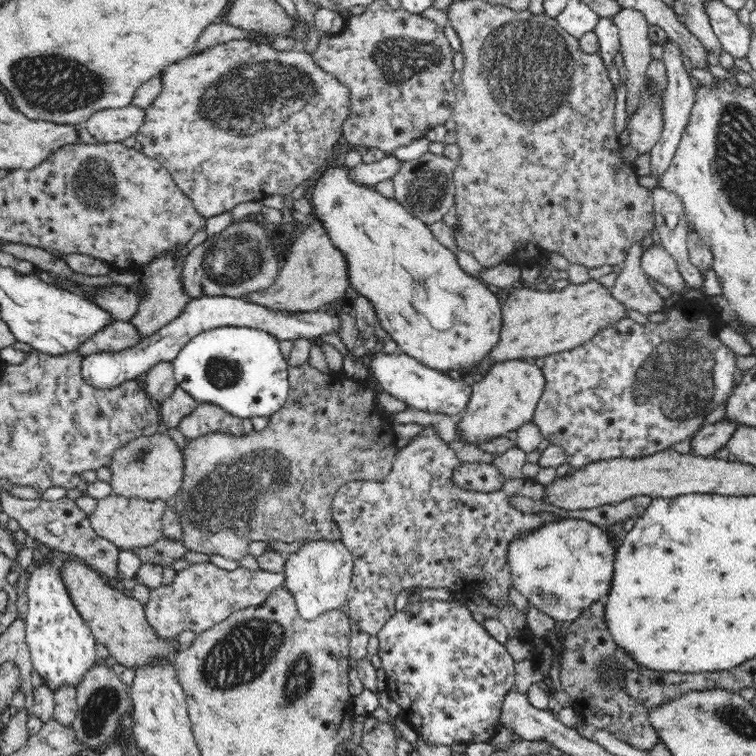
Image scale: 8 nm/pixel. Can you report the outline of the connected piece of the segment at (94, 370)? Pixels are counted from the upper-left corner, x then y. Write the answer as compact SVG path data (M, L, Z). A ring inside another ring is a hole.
M201 297L188 302L180 316L172 319L156 334L141 338L138 344L118 352L99 352L85 356L81 365L81 376L90 386L99 389L109 389L124 381L135 381L139 375L147 374L150 368L160 362L172 363L182 347L201 332L225 326L265 330L280 341L299 338L310 341L317 338L337 341L341 331L341 318L339 313L327 312L325 308L312 313L276 313L262 306L245 302L242 298Z

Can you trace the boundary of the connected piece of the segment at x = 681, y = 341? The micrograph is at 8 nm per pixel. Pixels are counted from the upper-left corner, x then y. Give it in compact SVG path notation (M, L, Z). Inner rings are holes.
M692 296L675 302L670 306L669 310L670 322L647 322L645 324L639 324L630 319L630 317L624 316L618 322L614 322L614 324L598 330L594 334L594 338L590 338L590 340L582 343L580 346L558 354L548 355L545 358L545 364L542 370L546 384L544 384L544 390L542 390L542 396L538 400L532 421L540 429L543 436L550 440L552 445L561 446L565 450L566 462L573 469L582 468L582 466L586 466L586 464L592 462L615 458L639 459L670 449L672 444L690 439L693 434L696 434L696 431L705 424L706 416L716 406L724 405L730 393L734 390L736 382L741 375L735 362L738 356L718 338L718 329L725 323L718 320L713 306L703 298Z

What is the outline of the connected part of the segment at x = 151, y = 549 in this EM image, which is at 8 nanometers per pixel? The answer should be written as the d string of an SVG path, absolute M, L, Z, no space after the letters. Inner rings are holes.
M163 536L150 546L135 548L132 551L142 564L165 567L171 566L181 558L184 559L189 549L184 546L182 540L167 539Z

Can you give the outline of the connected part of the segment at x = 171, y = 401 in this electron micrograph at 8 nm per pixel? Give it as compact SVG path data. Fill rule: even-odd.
M177 386L164 402L158 404L162 427L165 429L177 428L180 420L188 416L192 410L196 410L199 403L183 388Z

